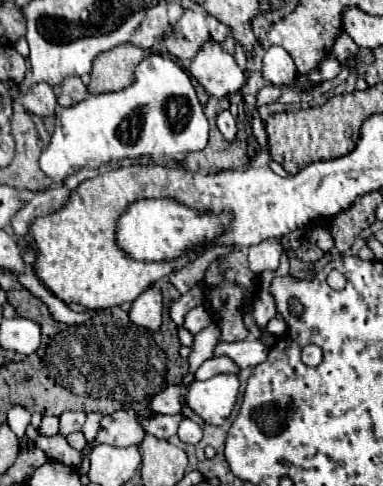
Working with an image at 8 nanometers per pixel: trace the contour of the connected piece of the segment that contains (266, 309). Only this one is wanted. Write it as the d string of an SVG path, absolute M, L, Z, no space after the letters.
M260 291L256 301L254 301L254 319L258 327L266 327L266 323L276 315L276 305L274 299L268 295L268 291Z

